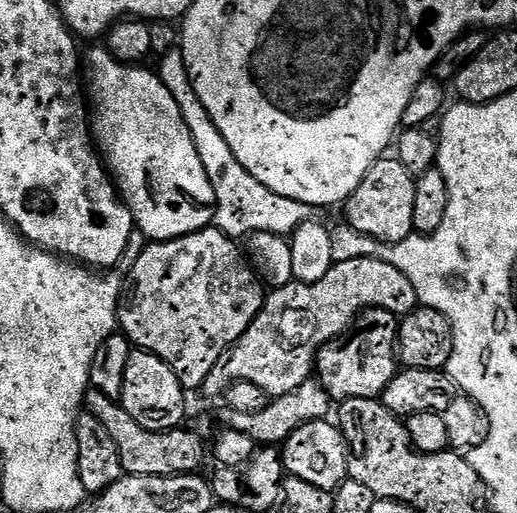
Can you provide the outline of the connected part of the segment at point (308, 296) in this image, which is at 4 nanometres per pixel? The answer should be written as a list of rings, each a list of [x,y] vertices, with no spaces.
[[[355,259],[333,263],[322,281],[287,283],[265,298],[258,317],[242,333],[233,347],[218,357],[212,379],[245,379],[260,387],[269,397],[285,395],[313,378],[316,352],[331,339],[337,339],[355,323],[361,311],[381,307],[403,317],[416,310],[418,300],[410,277],[381,259]]]

